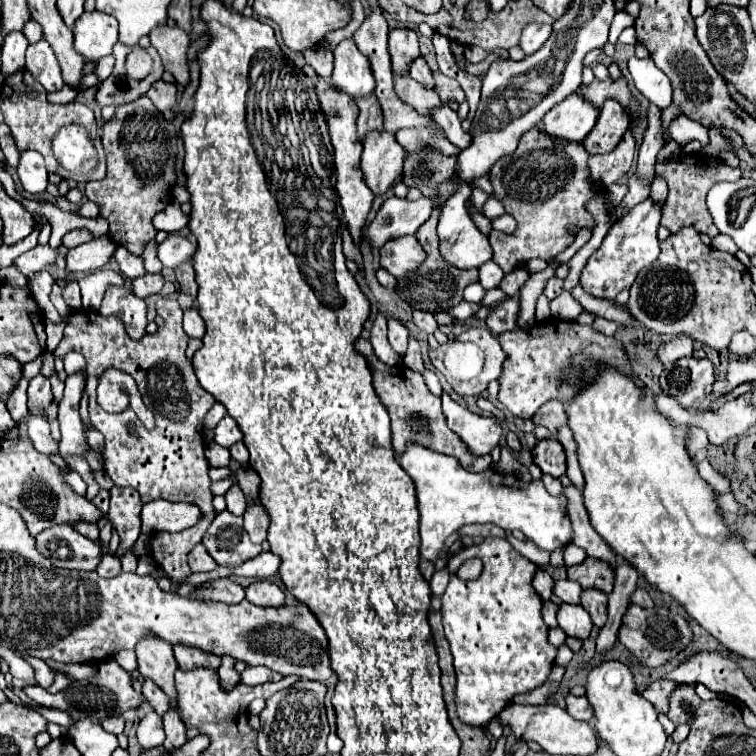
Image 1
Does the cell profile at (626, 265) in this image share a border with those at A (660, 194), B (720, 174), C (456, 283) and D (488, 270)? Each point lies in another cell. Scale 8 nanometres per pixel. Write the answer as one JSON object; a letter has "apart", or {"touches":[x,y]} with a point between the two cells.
{"A":{"touches":[656,200]},"B":{"touches":[661,214]},"C":"apart","D":"apart"}

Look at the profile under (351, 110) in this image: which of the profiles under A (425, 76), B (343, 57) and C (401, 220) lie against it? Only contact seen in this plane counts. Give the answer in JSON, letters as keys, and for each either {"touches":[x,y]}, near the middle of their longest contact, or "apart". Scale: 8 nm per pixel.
{"A":"apart","B":{"touches":[340,91]},"C":{"touches":[361,230]}}

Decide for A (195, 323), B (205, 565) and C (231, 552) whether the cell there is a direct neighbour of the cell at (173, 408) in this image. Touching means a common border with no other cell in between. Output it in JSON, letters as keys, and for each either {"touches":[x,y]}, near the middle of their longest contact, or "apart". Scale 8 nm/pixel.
{"A":{"touches":[182,325]},"B":{"touches":[188,554]},"C":{"touches":[205,532]}}

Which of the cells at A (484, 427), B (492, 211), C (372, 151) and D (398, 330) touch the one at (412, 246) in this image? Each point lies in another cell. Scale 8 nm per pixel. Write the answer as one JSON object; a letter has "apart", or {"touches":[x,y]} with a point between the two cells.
{"A":"apart","B":"apart","C":"apart","D":"apart"}

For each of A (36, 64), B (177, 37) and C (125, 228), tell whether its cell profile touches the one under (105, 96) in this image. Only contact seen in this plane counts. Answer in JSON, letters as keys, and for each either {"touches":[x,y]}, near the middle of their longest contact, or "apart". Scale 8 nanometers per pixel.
{"A":"apart","B":{"touches":[162,63]},"C":{"touches":[131,101]}}

